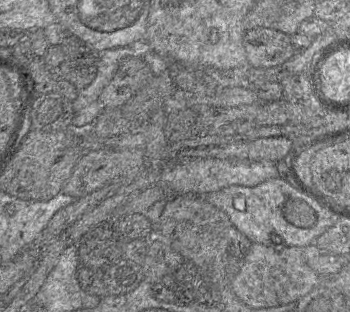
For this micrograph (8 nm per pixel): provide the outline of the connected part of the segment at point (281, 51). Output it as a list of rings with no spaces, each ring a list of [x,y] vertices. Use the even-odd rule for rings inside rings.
[[[266,27],[247,30],[244,36],[244,48],[248,65],[256,68],[281,65],[295,54],[290,35]]]

